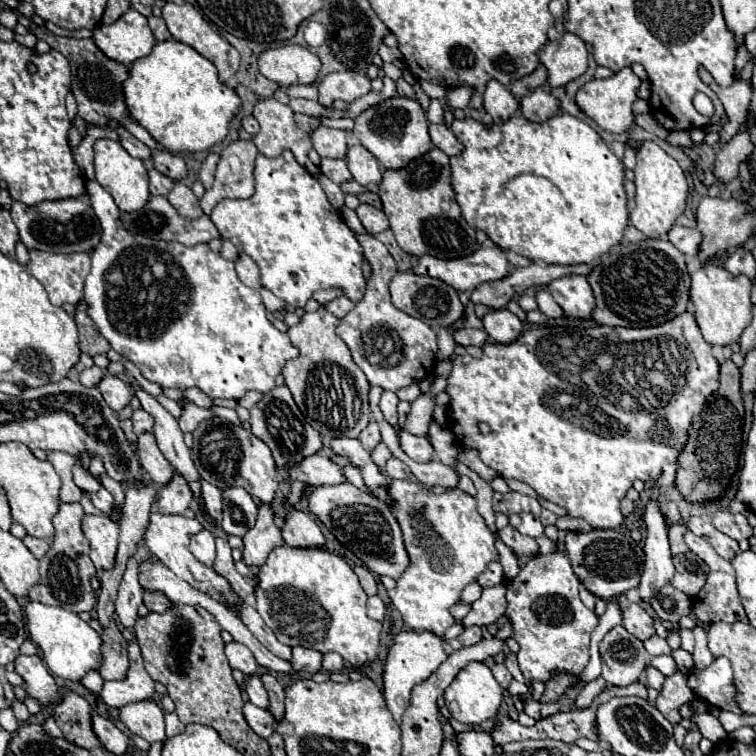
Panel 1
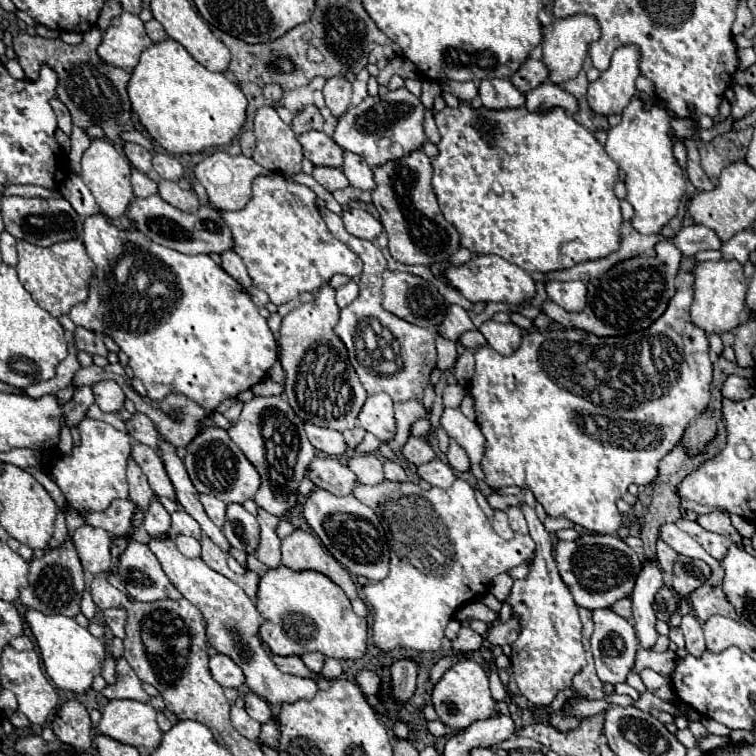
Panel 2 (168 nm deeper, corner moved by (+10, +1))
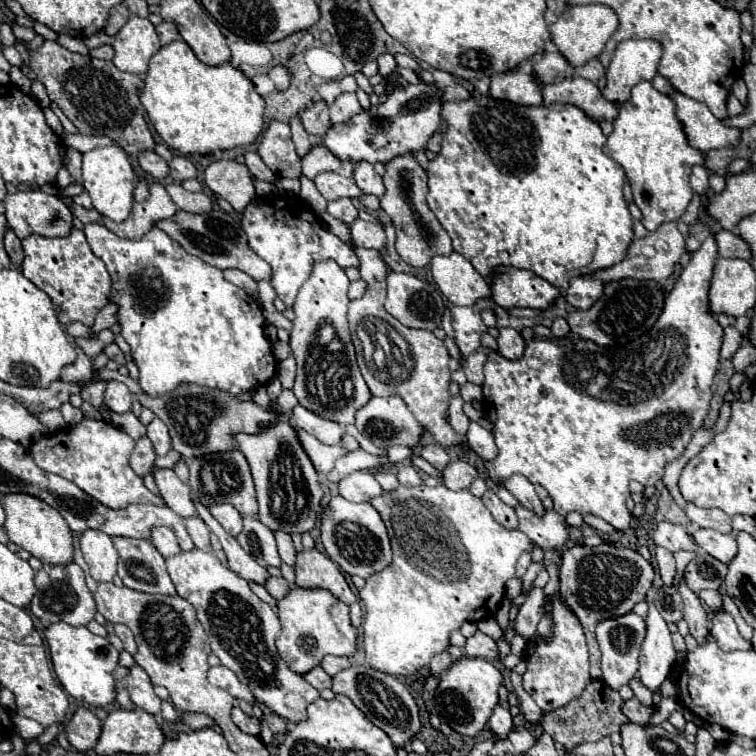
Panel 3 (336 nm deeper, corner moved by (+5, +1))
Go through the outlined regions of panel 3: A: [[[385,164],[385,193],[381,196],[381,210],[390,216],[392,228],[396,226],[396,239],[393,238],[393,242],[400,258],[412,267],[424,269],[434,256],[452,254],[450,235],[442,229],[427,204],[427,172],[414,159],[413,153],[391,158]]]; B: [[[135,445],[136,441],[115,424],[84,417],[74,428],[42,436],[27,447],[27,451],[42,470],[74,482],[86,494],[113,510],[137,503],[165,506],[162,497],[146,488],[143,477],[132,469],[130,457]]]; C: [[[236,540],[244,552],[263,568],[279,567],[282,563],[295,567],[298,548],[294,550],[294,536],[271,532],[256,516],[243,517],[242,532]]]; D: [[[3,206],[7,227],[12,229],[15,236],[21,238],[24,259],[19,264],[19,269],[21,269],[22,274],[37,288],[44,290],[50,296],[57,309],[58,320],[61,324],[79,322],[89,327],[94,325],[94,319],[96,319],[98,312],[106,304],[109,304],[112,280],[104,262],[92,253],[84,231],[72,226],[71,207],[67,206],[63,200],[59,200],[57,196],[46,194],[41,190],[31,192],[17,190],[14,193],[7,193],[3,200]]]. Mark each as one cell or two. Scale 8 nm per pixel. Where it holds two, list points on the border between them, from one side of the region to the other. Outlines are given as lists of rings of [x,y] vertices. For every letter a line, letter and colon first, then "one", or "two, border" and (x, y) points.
A: one
B: one
C: two, border (275, 533), (277, 554), (283, 562)
D: two, border (72, 226), (70, 231), (62, 236), (50, 237), (40, 233), (31, 233), (21, 239)

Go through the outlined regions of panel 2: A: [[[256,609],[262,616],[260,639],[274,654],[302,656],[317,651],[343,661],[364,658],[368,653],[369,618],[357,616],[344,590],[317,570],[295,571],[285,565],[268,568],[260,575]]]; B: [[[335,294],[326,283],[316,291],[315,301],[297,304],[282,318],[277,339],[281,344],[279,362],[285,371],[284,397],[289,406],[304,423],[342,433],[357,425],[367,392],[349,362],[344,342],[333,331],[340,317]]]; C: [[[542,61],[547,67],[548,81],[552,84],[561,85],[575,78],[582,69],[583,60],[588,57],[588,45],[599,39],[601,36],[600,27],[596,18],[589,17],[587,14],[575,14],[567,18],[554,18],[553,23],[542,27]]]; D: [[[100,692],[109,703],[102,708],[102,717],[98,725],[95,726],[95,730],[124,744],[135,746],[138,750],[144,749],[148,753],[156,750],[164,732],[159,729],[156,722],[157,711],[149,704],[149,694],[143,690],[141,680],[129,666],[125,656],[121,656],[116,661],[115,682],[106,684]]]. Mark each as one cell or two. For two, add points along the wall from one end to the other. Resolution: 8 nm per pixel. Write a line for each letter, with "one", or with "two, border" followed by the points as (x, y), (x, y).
A: one
B: one
C: one
D: two, border (109, 701), (115, 698), (128, 698), (148, 703)

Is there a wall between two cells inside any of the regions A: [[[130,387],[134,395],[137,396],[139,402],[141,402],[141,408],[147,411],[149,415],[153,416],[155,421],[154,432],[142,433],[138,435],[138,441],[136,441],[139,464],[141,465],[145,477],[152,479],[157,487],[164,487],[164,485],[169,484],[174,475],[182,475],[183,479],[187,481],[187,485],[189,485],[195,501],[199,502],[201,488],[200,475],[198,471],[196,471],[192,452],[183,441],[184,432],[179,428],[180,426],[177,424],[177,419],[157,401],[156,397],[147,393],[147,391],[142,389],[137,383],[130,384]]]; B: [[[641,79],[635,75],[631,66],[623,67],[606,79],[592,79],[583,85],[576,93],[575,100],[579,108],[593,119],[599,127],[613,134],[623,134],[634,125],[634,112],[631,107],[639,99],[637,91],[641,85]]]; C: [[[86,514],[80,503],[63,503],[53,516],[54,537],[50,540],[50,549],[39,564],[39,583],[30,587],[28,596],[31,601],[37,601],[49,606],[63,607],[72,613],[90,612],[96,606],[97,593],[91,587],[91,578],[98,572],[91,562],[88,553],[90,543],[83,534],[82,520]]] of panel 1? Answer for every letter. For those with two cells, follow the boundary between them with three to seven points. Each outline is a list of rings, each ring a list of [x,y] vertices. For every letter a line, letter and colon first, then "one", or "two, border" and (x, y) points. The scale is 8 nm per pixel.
A: two, border (154, 432), (156, 445), (176, 473)
B: one
C: one

